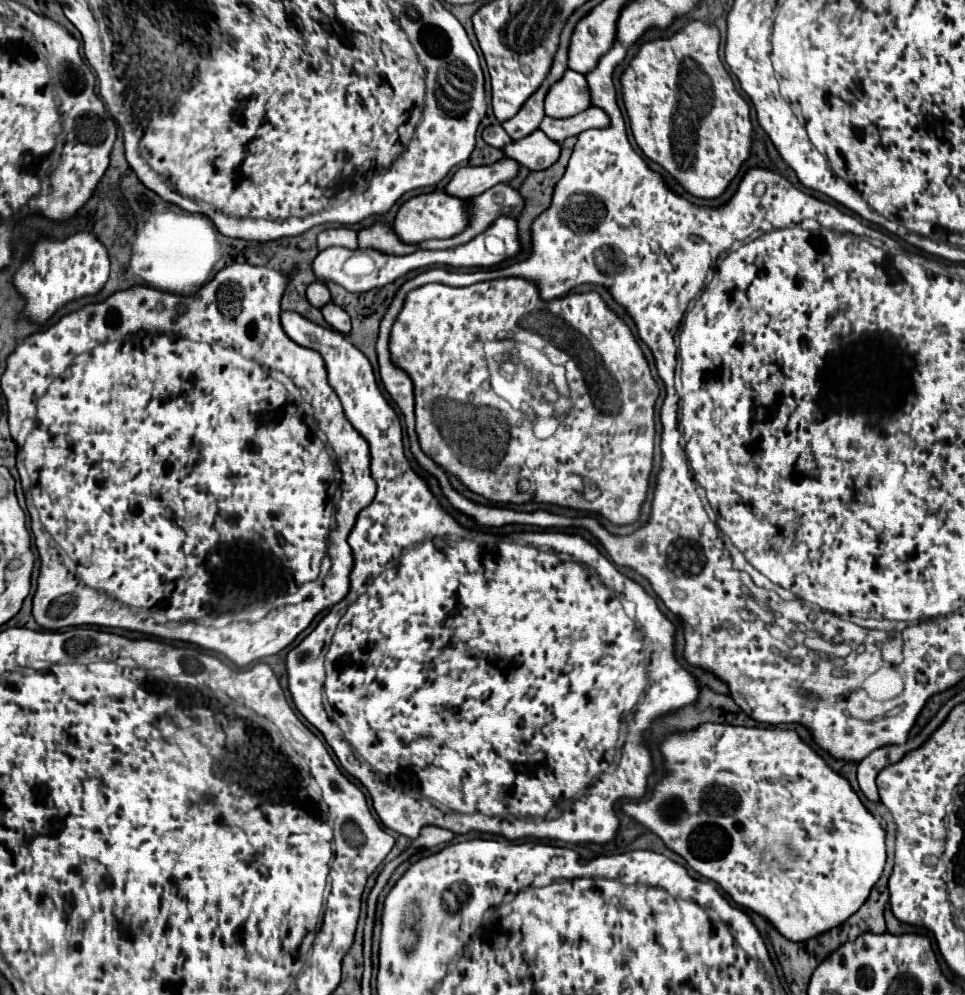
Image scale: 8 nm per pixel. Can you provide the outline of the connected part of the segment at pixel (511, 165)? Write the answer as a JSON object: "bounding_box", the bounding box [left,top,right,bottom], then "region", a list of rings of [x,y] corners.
{"bounding_box":[445,157,519,199],"region":[[[503,157],[491,165],[461,167],[451,177],[445,191],[459,199],[471,199],[499,183],[509,183],[513,177],[517,177],[517,173],[519,173],[519,163],[515,163],[513,159],[507,159],[507,157]]]}

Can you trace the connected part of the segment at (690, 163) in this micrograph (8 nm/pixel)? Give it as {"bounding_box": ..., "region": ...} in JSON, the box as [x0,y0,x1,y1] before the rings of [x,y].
{"bounding_box":[621,21,753,197],"region":[[[703,21],[685,25],[669,39],[643,43],[635,59],[621,75],[623,99],[631,119],[631,129],[641,151],[671,173],[687,193],[695,197],[719,197],[749,157],[753,125],[747,101],[733,89],[731,75],[719,61],[719,31]]]}

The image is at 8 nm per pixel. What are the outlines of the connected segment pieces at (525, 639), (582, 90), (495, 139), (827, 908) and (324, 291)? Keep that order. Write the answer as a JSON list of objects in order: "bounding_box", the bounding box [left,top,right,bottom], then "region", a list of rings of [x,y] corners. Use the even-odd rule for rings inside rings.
[{"bounding_box":[281,311,699,845],"region":[[[293,311],[281,313],[281,325],[283,325],[283,331],[287,333],[289,339],[293,339],[297,345],[319,351],[321,357],[325,359],[325,367],[329,373],[329,385],[339,395],[343,409],[345,409],[345,415],[351,421],[351,425],[369,443],[371,475],[377,483],[377,493],[375,493],[373,501],[359,513],[357,523],[349,535],[349,545],[353,549],[355,567],[349,575],[351,587],[349,587],[347,597],[343,601],[339,601],[337,605],[333,605],[329,609],[329,613],[317,623],[317,627],[297,647],[293,647],[287,653],[287,659],[285,659],[287,661],[287,679],[289,679],[289,691],[291,691],[295,707],[313,727],[317,727],[323,733],[325,741],[331,745],[331,749],[339,757],[343,769],[347,773],[351,773],[353,777],[357,777],[367,787],[367,791],[371,793],[371,799],[373,799],[373,807],[375,807],[379,819],[383,821],[383,825],[409,837],[409,839],[417,839],[423,827],[437,825],[437,827],[453,831],[455,835],[466,834],[469,831],[481,831],[481,833],[503,835],[509,841],[531,837],[531,839],[557,839],[557,841],[573,843],[573,845],[587,845],[587,843],[603,845],[603,843],[614,840],[619,825],[621,825],[619,817],[615,813],[615,803],[619,799],[641,799],[647,793],[645,771],[651,771],[651,775],[655,773],[653,755],[651,755],[651,751],[645,743],[645,737],[643,737],[645,731],[651,729],[655,719],[665,717],[669,713],[675,713],[675,709],[683,709],[683,707],[695,703],[697,695],[699,695],[697,679],[675,657],[675,625],[667,619],[665,613],[661,613],[655,597],[645,593],[645,589],[637,581],[623,575],[607,557],[601,555],[601,551],[593,543],[589,543],[579,533],[575,533],[575,535],[561,533],[559,535],[559,531],[523,531],[514,532],[502,539],[493,539],[493,535],[489,535],[489,533],[479,533],[479,531],[473,533],[473,531],[467,531],[465,527],[461,527],[453,519],[453,515],[441,507],[437,497],[431,493],[427,481],[411,469],[407,457],[403,455],[405,451],[403,451],[403,435],[401,435],[401,427],[399,427],[401,425],[399,417],[393,411],[393,407],[387,403],[387,399],[381,395],[369,359],[339,333],[325,329],[321,325],[315,325]],[[627,719],[627,739],[619,747],[621,758],[617,769],[613,773],[605,773],[617,753],[619,729]],[[562,801],[566,811],[559,819],[551,819],[551,821],[549,819],[507,819],[508,816],[544,818],[549,815],[549,811],[557,803]]]},{"bounding_box":[545,69,591,117],"region":[[[567,69],[565,75],[551,87],[545,97],[545,113],[549,117],[569,117],[585,111],[591,105],[591,95],[585,75]]]},{"bounding_box":[483,123,513,149],"region":[[[495,123],[495,125],[491,125],[491,127],[487,127],[485,131],[483,131],[483,141],[485,143],[489,143],[491,147],[499,147],[499,149],[503,149],[507,143],[511,143],[513,139],[503,131],[503,127],[501,127],[501,123]]]},{"bounding_box":[623,723,885,941],"region":[[[705,723],[705,725],[697,727],[695,731],[667,737],[661,745],[661,753],[665,757],[665,767],[667,767],[669,775],[655,785],[655,791],[649,799],[643,799],[637,803],[625,803],[623,811],[627,815],[631,815],[635,821],[639,821],[641,825],[645,825],[651,833],[659,835],[663,839],[663,843],[671,851],[679,853],[689,863],[689,867],[693,867],[702,878],[711,879],[717,885],[721,885],[721,889],[735,903],[769,919],[779,929],[779,933],[783,937],[787,937],[791,941],[807,941],[811,937],[817,937],[817,935],[841,925],[869,897],[869,891],[877,883],[877,879],[881,877],[883,865],[885,865],[885,831],[881,829],[879,821],[863,807],[861,799],[851,789],[849,781],[843,779],[841,775],[837,775],[831,767],[827,767],[827,763],[807,743],[803,743],[795,731]]]},{"bounding_box":[307,283,329,309],"region":[[[311,283],[307,287],[307,299],[311,301],[313,307],[321,309],[323,305],[329,303],[329,289],[325,287],[325,283]]]}]

